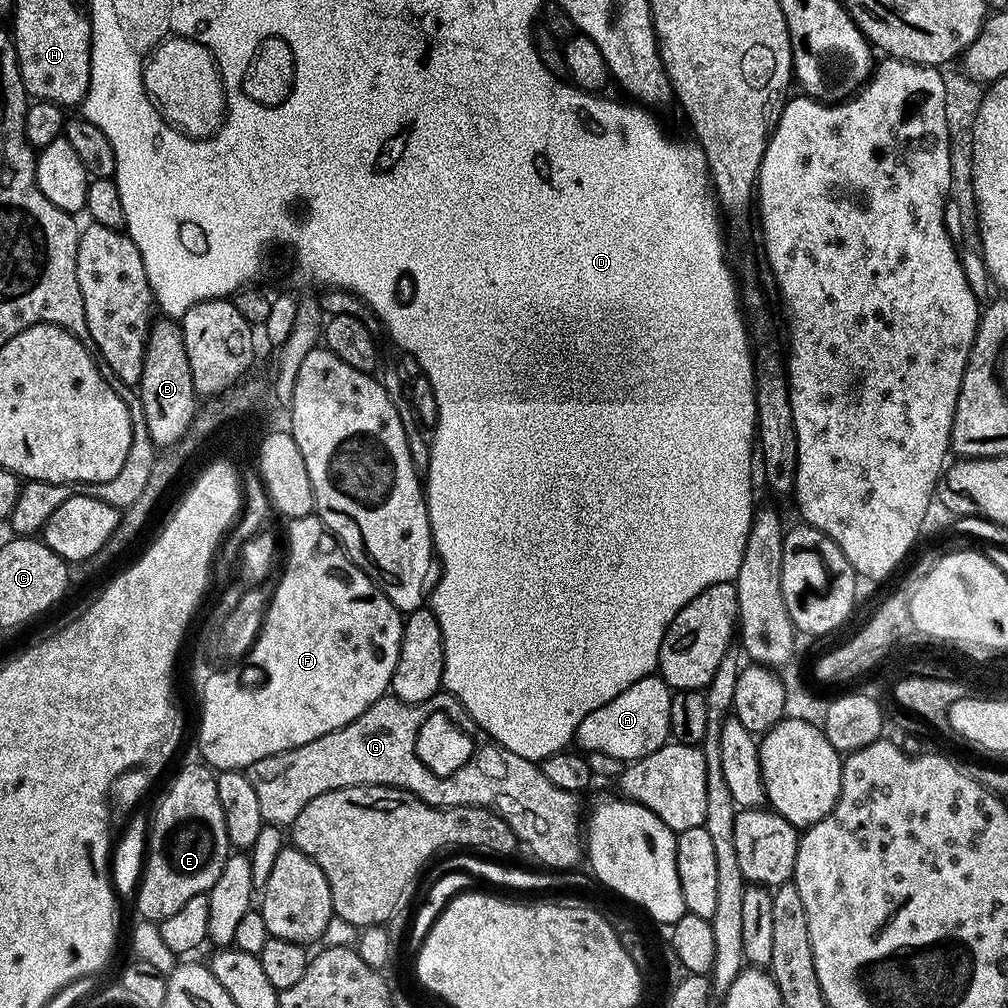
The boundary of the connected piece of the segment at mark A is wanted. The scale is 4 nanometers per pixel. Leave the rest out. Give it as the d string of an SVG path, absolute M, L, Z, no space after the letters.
M653 674L632 683L598 710L588 714L579 723L573 743L582 752L602 752L623 762L640 760L646 754L653 753L670 740L670 702L673 689L665 680Z

